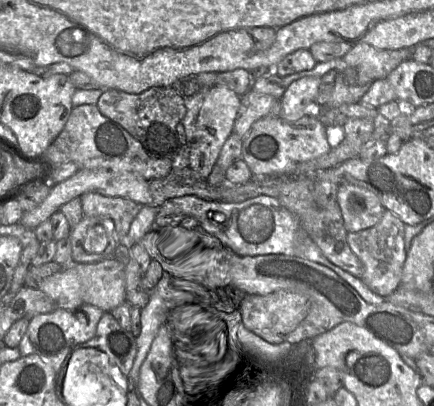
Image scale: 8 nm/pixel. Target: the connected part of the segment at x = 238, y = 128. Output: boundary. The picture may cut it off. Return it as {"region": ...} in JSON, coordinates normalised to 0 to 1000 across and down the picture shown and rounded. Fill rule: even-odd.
{"region":[[[583,222],[555,236],[555,256],[539,303],[539,328],[565,337],[581,308],[615,286],[647,283],[647,246]]]}

